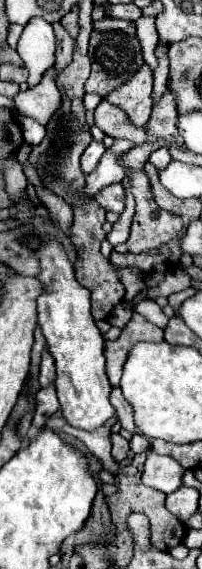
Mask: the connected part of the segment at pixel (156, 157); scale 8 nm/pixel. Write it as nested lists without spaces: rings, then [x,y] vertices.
[[[161,147],[159,151],[155,151],[151,157],[149,157],[149,163],[153,163],[157,169],[159,167],[167,167],[167,163],[171,163],[171,155],[169,155],[169,149]]]

